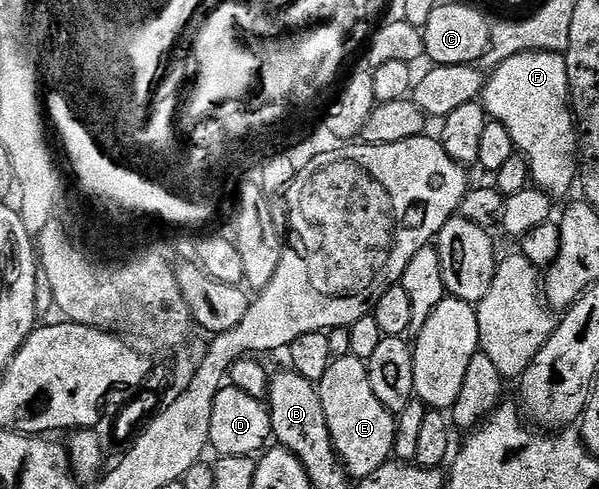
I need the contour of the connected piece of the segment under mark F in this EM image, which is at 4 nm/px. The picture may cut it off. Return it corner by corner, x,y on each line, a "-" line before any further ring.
525,52
508,58
489,73
480,97
486,115
498,120
512,134
515,149
524,157
529,168
529,179
552,198
566,196
580,176
580,153
574,114
570,106
568,66
565,55
557,52

